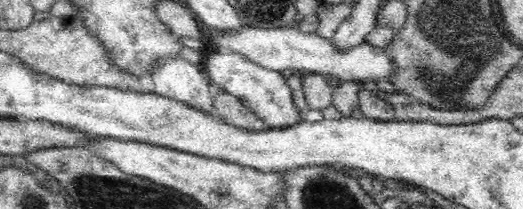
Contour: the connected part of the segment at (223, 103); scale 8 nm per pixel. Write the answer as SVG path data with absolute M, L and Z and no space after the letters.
M221 93L215 97L214 113L227 124L257 132L268 128L267 123L252 108L245 106L237 95Z

